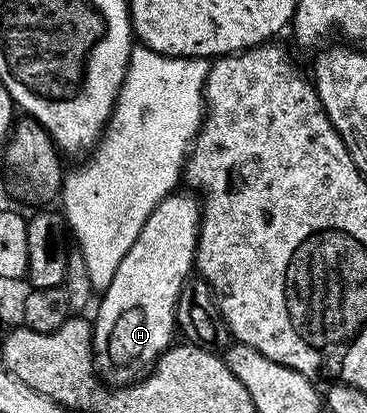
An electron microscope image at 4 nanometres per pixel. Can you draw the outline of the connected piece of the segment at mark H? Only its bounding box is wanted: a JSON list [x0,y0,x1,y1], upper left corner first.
[92,193,201,385]

